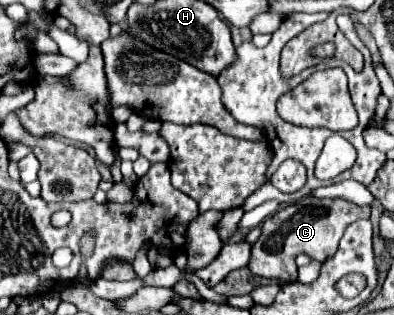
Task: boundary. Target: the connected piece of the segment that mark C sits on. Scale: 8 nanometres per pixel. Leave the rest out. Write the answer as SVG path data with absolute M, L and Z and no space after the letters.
M300 199L294 205L288 205L280 211L276 211L272 217L264 219L262 223L262 233L258 241L252 245L252 257L248 263L248 269L254 275L266 277L266 279L278 279L284 283L296 281L296 255L304 253L316 261L326 261L330 259L336 249L338 241L344 235L344 229L358 221L358 219L368 219L370 217L370 207L358 207L354 203L348 203L344 199Z

